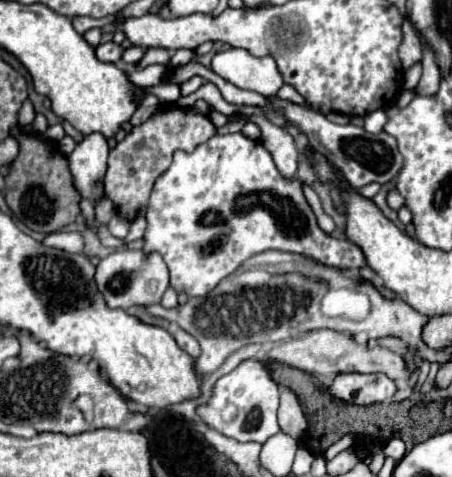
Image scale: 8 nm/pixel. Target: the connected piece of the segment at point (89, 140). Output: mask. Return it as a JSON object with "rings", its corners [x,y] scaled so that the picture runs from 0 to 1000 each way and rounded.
{"rings":[[[208,277],[186,285],[186,294],[150,327],[150,348],[168,398],[177,411],[204,419],[208,428],[226,415],[226,373],[235,361],[239,314],[239,289],[221,277]]]}

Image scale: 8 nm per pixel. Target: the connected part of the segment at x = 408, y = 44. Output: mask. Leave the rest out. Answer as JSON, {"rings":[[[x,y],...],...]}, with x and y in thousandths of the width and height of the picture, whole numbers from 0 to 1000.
{"rings":[[[894,42],[889,63],[894,63],[894,84],[885,92],[885,126],[889,126],[894,147],[903,147],[907,138],[916,138],[934,126],[934,88],[920,75],[920,67],[903,42]]]}

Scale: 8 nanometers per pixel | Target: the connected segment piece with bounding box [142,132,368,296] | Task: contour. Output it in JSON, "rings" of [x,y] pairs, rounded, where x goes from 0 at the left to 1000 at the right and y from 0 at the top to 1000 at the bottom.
{"rings":[[[522,277],[522,281],[496,281],[496,285],[491,281],[469,285],[460,298],[442,302],[420,323],[416,319],[389,319],[376,352],[341,386],[341,398],[336,398],[332,423],[327,423],[327,440],[323,440],[323,465],[327,465],[323,486],[319,486],[323,512],[319,512],[314,524],[319,528],[350,528],[363,541],[363,549],[367,549],[367,558],[376,566],[376,600],[385,600],[394,612],[412,612],[416,621],[451,621],[451,616],[460,616],[491,583],[500,583],[504,574],[513,574],[540,545],[549,545],[553,537],[562,537],[571,528],[584,528],[584,524],[628,524],[628,528],[668,532],[668,537],[690,541],[690,545],[699,545],[699,549],[708,549],[717,558],[735,558],[735,562],[752,562],[752,566],[770,566],[770,570],[788,570],[788,566],[814,558],[810,541],[805,541],[805,528],[783,507],[774,507],[774,503],[748,503],[748,499],[739,499],[739,495],[730,495],[730,491],[721,491],[721,486],[708,482],[708,474],[699,465],[699,453],[695,453],[686,428],[677,423],[677,415],[668,407],[664,377],[659,373],[628,373],[615,361],[602,327],[597,327],[597,319],[575,298],[553,294],[540,281],[531,281],[531,277]]]}

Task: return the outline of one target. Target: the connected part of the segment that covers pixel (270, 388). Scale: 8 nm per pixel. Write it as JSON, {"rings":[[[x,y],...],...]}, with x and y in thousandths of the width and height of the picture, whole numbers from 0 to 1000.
{"rings":[[[558,751],[540,755],[527,771],[518,771],[509,784],[491,788],[478,801],[465,843],[456,851],[442,851],[438,868],[465,897],[491,906],[496,914],[509,914],[527,927],[584,931],[597,914],[619,906],[611,885],[615,830],[619,830],[619,809],[606,805],[597,771],[588,771],[580,755]]]}

